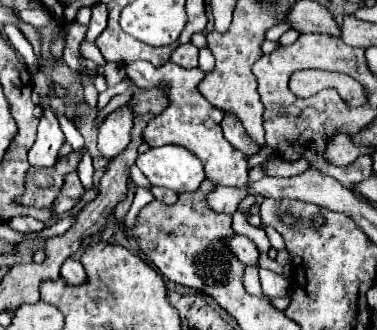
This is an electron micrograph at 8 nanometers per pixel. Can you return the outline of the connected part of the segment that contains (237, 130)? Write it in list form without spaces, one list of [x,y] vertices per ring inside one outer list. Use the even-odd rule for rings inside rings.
[[[226,115],[226,117],[224,117],[222,129],[224,129],[224,137],[226,137],[240,153],[244,153],[246,161],[260,151],[260,145],[256,145],[256,143],[246,135],[242,123],[238,123],[238,119],[234,119],[234,115]]]

